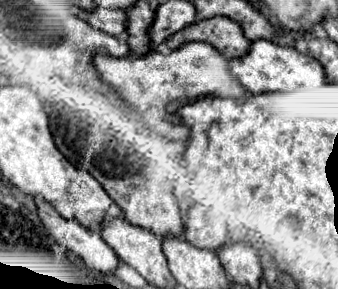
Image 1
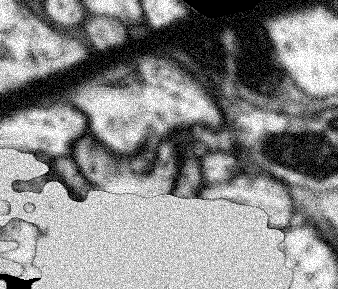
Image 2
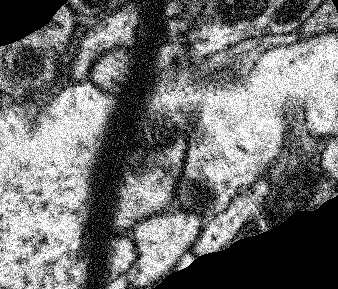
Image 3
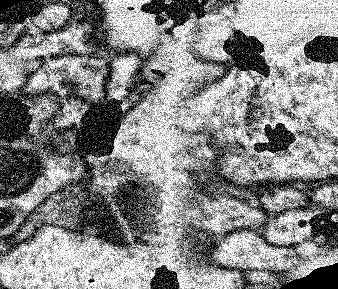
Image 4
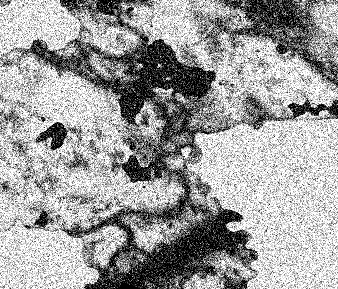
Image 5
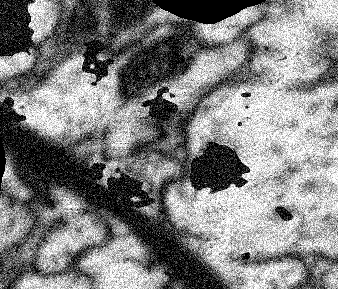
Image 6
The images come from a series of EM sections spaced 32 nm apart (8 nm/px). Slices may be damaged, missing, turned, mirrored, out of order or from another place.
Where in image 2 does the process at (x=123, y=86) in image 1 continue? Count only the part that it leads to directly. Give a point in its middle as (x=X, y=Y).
(x=161, y=92)

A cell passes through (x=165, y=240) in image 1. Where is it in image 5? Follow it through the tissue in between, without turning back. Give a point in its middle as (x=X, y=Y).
(x=91, y=31)

